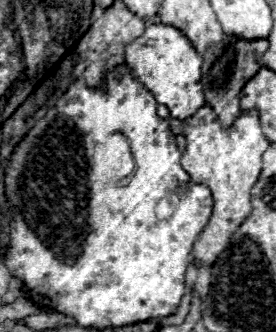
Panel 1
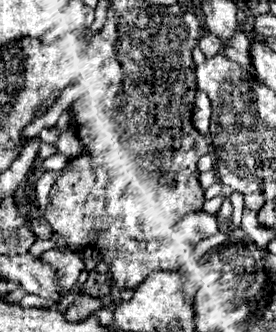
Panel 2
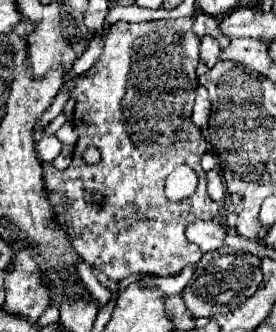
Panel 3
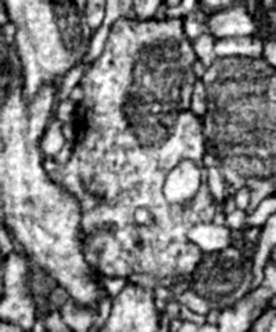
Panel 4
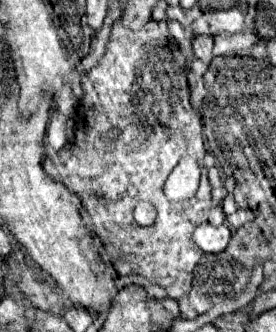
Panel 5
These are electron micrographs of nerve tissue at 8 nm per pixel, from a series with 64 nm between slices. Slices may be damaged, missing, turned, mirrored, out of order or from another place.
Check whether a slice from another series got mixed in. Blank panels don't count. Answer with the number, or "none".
1

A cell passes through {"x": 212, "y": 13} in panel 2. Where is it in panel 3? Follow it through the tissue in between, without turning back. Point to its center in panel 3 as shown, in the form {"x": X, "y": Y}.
{"x": 218, "y": 5}

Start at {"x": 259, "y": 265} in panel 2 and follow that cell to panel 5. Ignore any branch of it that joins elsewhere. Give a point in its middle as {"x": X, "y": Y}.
{"x": 216, "y": 278}

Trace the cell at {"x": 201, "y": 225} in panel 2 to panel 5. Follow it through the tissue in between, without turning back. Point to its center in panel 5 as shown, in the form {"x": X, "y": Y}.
{"x": 213, "y": 240}

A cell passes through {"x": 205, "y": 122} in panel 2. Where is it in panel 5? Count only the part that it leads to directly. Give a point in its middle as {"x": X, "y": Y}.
{"x": 197, "y": 90}

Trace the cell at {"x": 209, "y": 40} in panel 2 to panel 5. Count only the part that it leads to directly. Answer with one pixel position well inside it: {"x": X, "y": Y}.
{"x": 204, "y": 48}

